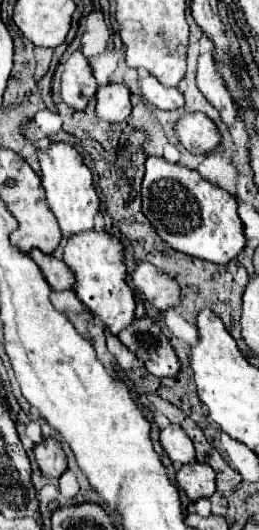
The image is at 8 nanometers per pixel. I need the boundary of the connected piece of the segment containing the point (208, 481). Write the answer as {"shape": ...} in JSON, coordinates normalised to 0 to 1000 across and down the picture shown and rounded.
{"shape":[[[726,874],[687,889],[687,915],[718,926],[734,945],[764,945],[780,938],[819,938],[834,926],[834,892],[811,877]]]}

